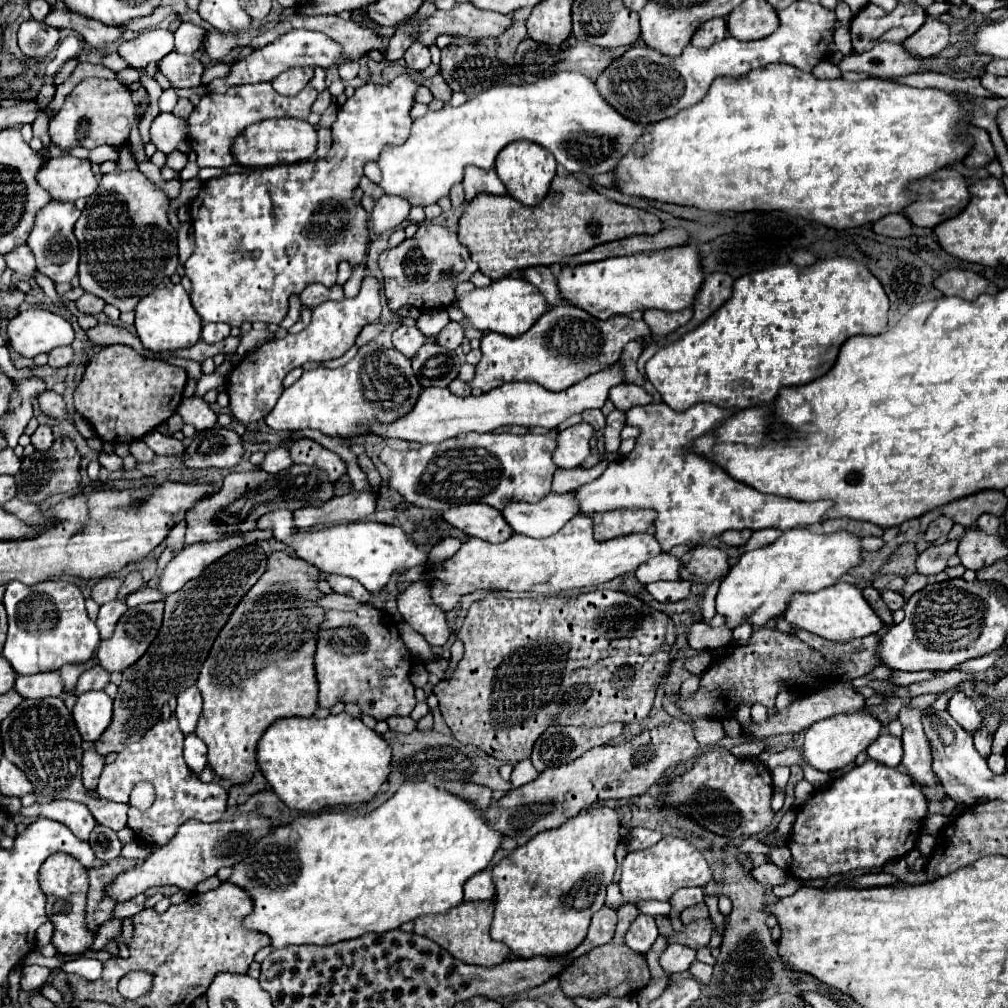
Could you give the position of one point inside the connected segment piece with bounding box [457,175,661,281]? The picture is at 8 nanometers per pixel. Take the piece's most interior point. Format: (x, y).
(503, 236)

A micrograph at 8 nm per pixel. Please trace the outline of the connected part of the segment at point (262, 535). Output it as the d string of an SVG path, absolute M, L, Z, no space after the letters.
M255 527L249 533L229 535L229 537L217 539L217 541L211 541L211 543L187 545L179 555L175 555L169 561L157 589L165 595L171 595L171 593L179 591L187 581L195 579L215 559L219 559L239 547L245 547L245 545L251 545L257 541L267 541L267 539L271 539L271 531L259 531Z

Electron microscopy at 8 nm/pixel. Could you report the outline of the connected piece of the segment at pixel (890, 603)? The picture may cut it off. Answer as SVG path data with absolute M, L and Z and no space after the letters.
M881 591L881 597L883 597L883 601L887 603L887 607L889 607L891 611L903 609L903 605L905 605L905 599L901 597L901 593L895 593L895 591Z

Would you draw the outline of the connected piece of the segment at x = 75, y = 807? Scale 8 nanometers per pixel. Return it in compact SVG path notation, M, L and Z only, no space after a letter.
M55 799L49 803L35 803L31 807L25 807L21 811L23 815L31 815L31 817L47 817L53 821L59 821L63 825L67 825L73 835L77 835L79 839L87 841L91 829L97 825L95 817L91 815L91 811L77 801L69 801L69 799Z

